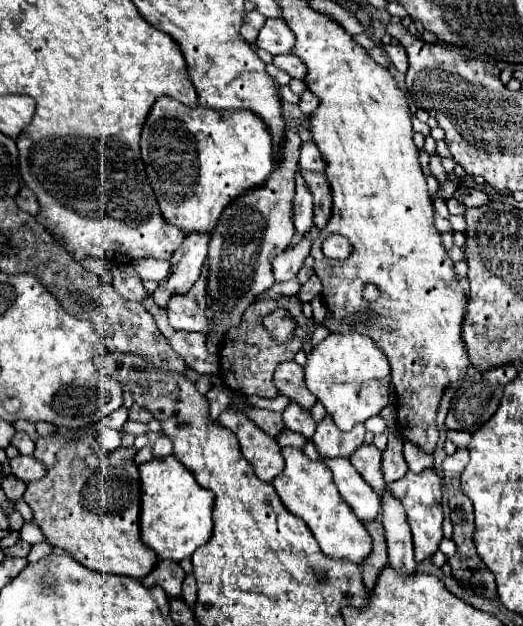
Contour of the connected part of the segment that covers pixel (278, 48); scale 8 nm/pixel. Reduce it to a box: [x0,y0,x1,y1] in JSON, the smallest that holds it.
[254,19,294,55]

